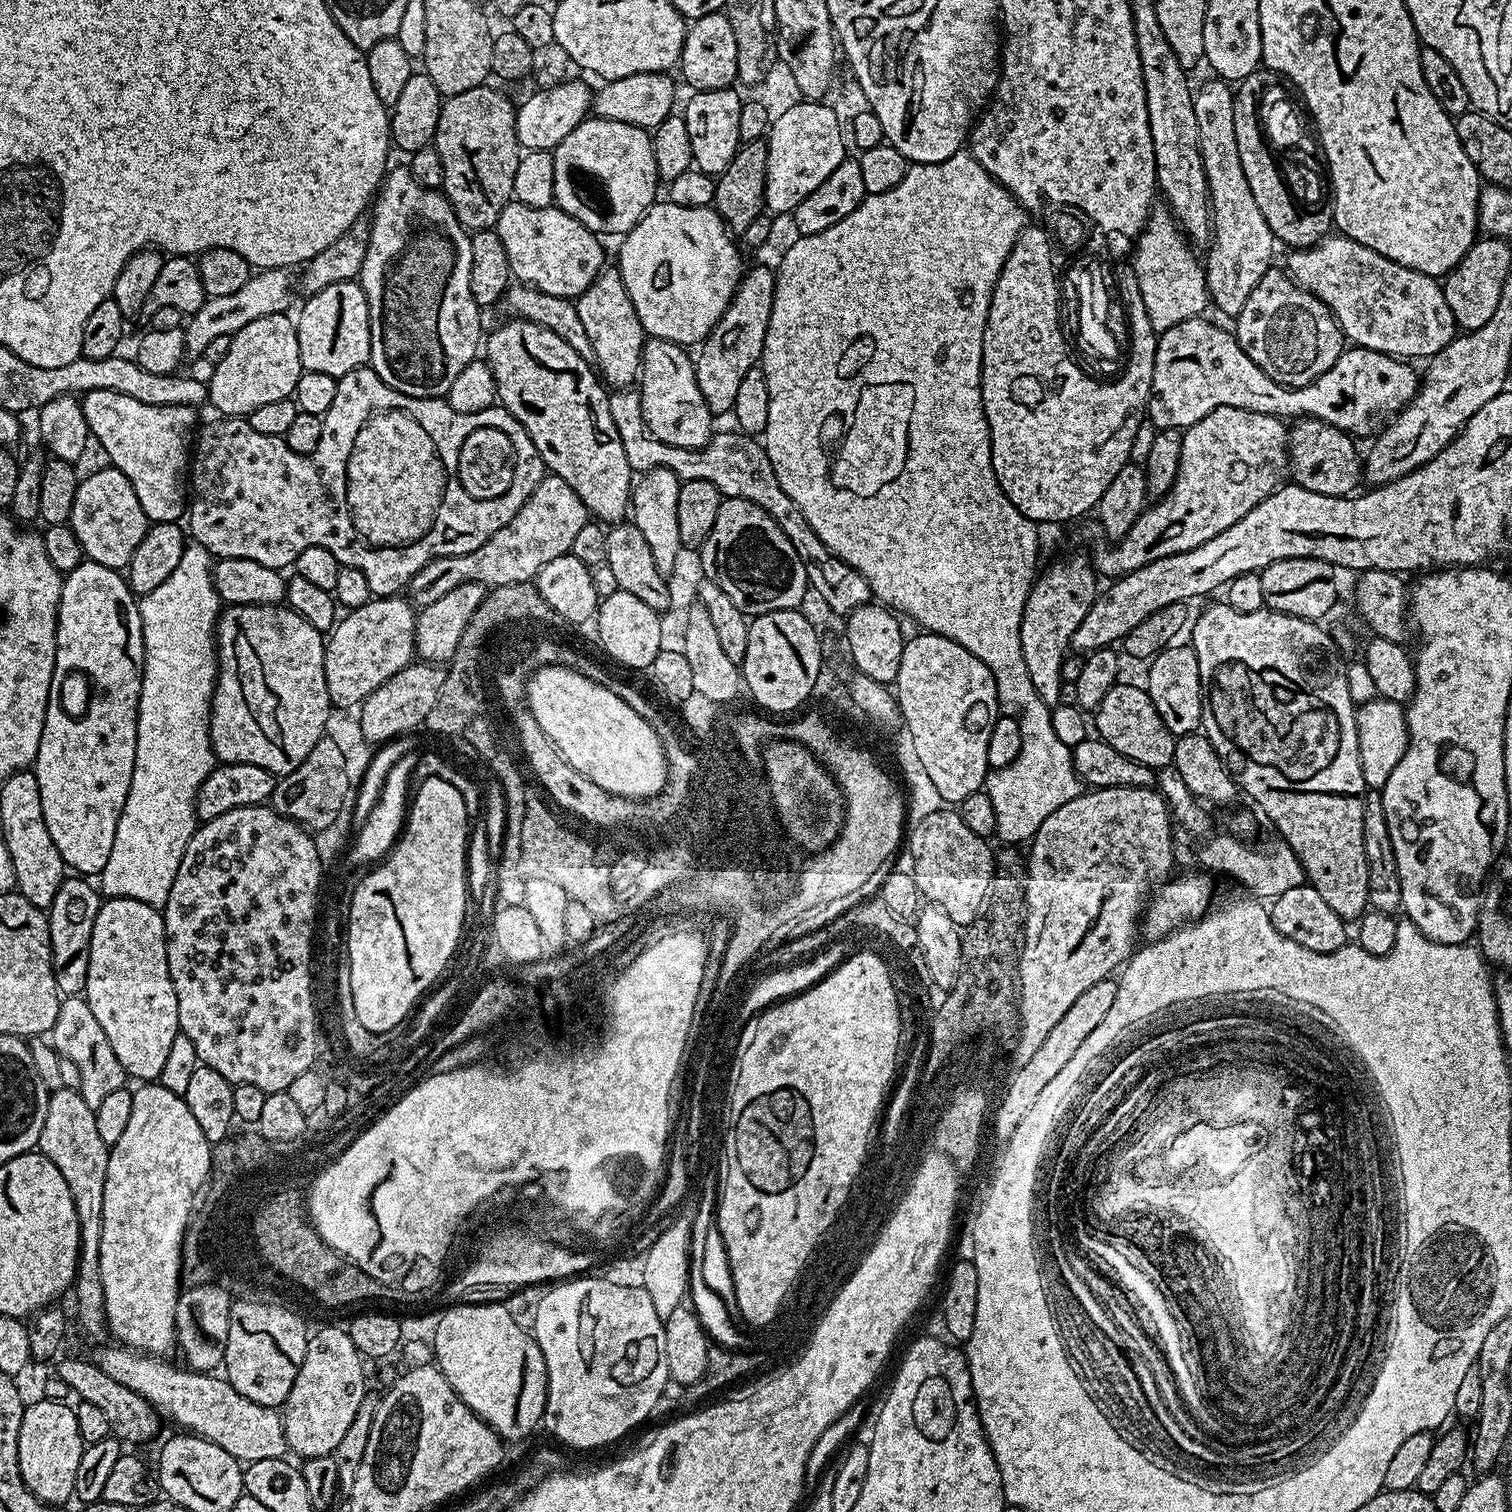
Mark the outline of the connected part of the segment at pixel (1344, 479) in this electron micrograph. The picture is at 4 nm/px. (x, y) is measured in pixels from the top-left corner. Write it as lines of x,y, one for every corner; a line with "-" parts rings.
1312,416
1293,424
1288,437
1291,479
1314,494
1353,495
1362,484
1362,452
1356,449
1357,441
1341,428
1323,424

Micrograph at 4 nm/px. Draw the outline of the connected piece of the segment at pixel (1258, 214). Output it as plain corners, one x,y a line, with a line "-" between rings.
1211,79
1192,94
1202,166
1208,183
1208,201
1212,207
1212,238
1207,249
1208,260
1203,261
1204,277
1211,303
1237,317
1242,306
1246,306
1246,298
1250,298
1250,290
1258,286
1262,274
1266,274
1273,263
1274,237
1270,226
1266,226
1266,218
1262,218
1262,210
1258,210
1254,202
1254,194
1250,194
1246,174
1242,171
1242,158
1238,158
1238,142
1234,139
1233,85
1227,80

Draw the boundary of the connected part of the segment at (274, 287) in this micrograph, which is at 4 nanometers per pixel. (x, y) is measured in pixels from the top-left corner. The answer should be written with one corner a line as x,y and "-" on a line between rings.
286,268
256,270
240,290
222,297
207,297
202,307
191,313
183,325
185,353
192,358
202,356
212,339
231,337
242,330
242,326
254,322
254,318
266,318
266,314
279,312
287,313
292,304
292,274

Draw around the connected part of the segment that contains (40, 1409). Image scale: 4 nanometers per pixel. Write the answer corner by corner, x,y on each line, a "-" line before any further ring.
43,1398
24,1409
22,1426
18,1430
18,1466
22,1482
44,1504
63,1506
73,1499
78,1478
78,1462
82,1462
84,1439
78,1434
76,1409
68,1402
53,1402

